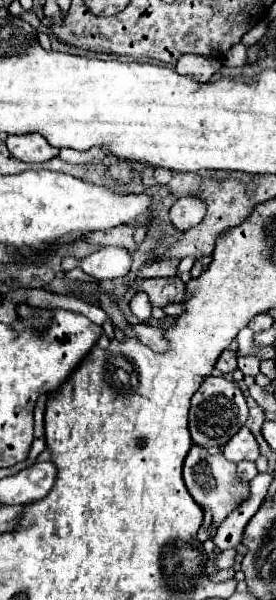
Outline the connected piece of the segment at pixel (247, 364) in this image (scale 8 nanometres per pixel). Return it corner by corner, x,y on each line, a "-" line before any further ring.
237,355
237,361
239,361
239,369
243,371
243,375
247,377
247,375
251,375
251,377
255,377
257,373
259,373
259,359
257,357
241,357
241,355

